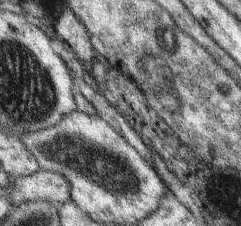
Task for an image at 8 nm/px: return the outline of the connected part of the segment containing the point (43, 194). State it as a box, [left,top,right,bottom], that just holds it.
[17,168,72,205]

